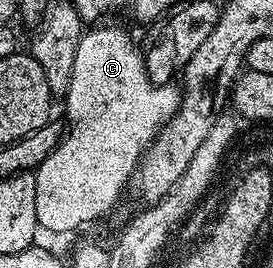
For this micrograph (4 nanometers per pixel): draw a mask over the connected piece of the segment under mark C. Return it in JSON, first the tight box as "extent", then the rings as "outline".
{"extent":[34,23,182,232],"outline":[[[103,23],[101,26],[94,26],[91,30],[83,31],[80,38],[80,46],[76,46],[76,62],[72,65],[72,78],[68,82],[68,90],[64,97],[66,103],[66,120],[68,127],[65,129],[62,140],[56,146],[56,150],[52,150],[52,154],[48,154],[48,158],[44,158],[42,165],[34,172],[36,178],[36,218],[38,219],[39,229],[50,232],[70,232],[73,228],[78,228],[81,224],[90,224],[93,220],[98,220],[101,216],[106,216],[118,204],[118,199],[122,196],[122,191],[127,191],[130,183],[130,175],[134,173],[135,166],[142,159],[144,149],[149,146],[158,135],[163,124],[173,116],[178,109],[178,104],[182,101],[182,93],[173,83],[153,84],[150,81],[150,73],[147,69],[143,53],[138,52],[138,48],[134,45],[134,40],[122,28],[117,28],[114,24]]]}

